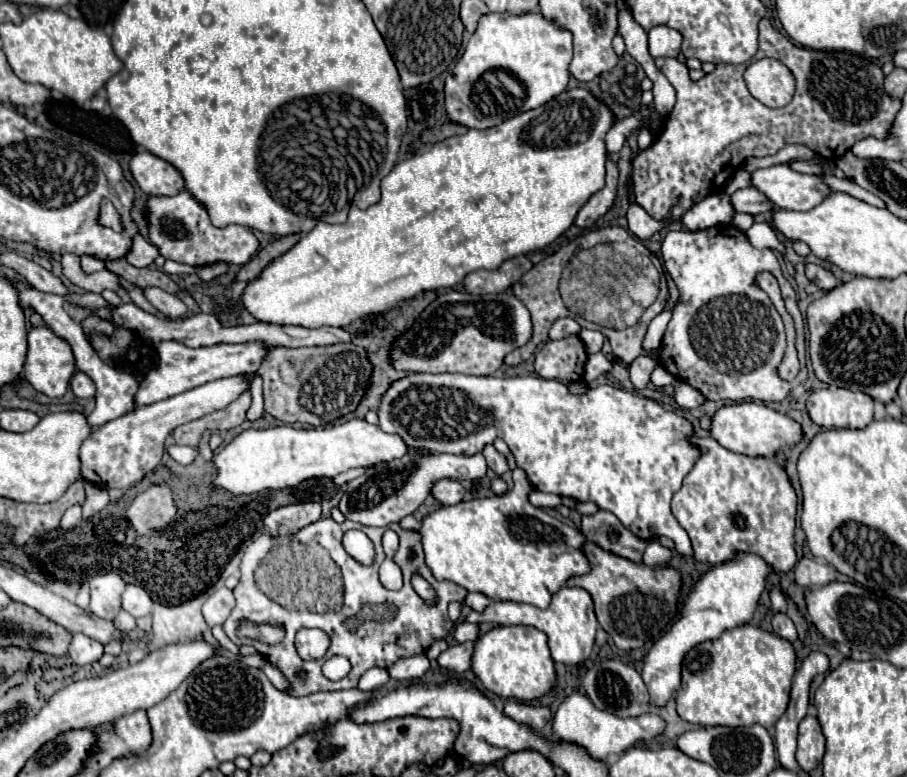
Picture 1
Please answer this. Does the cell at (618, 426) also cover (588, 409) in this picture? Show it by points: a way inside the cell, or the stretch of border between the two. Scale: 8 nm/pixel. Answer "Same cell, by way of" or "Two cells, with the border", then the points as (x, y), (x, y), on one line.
Same cell, by way of (603, 414)

